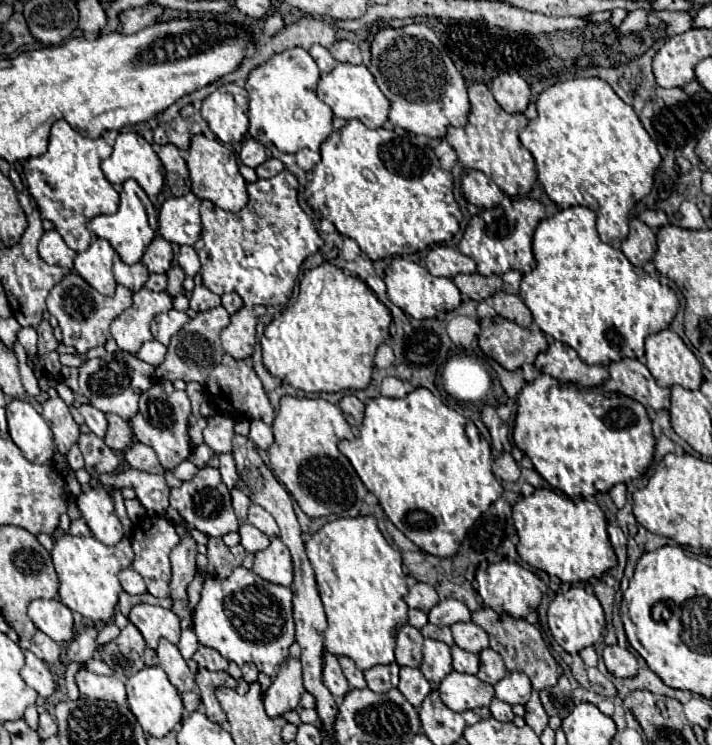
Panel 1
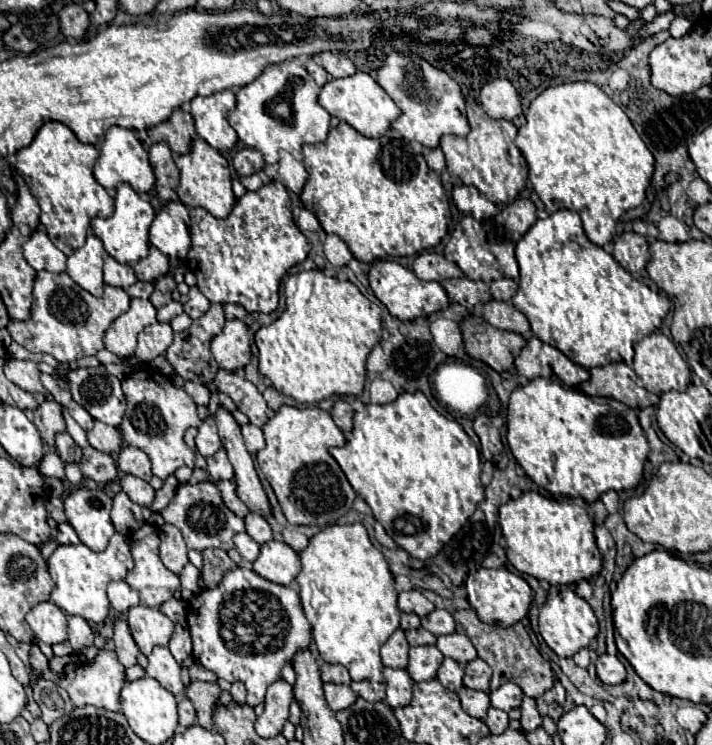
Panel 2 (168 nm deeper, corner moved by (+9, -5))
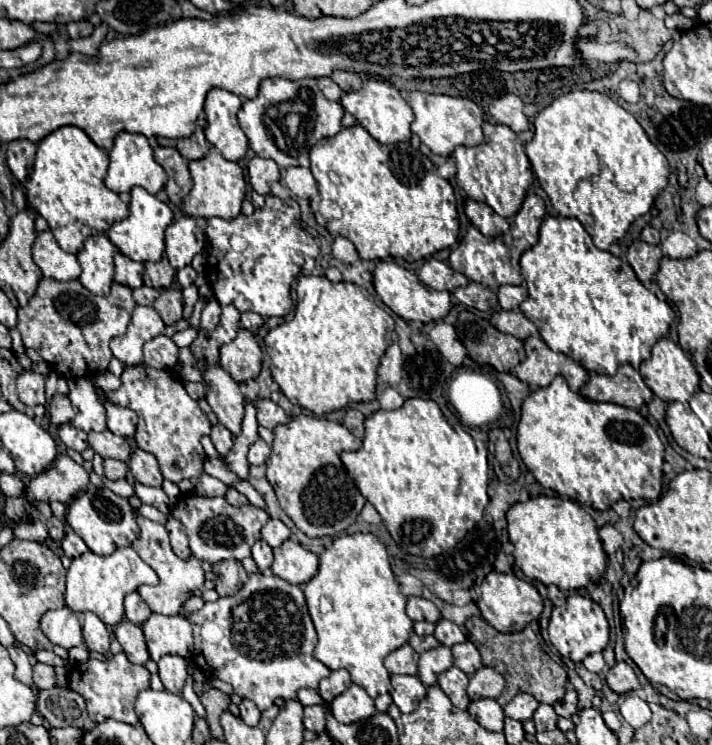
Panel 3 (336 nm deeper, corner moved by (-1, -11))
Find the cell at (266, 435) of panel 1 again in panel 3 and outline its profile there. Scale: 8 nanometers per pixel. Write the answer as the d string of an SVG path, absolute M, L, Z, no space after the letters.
M258 439L258 441L250 447L246 459L248 459L250 465L264 465L268 457L270 457L270 445L268 445L264 439Z

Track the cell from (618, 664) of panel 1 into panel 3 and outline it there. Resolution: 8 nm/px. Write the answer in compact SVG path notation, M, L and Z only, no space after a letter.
M616 663L608 673L606 673L606 683L614 693L628 693L640 687L640 681L634 673L634 669L628 663Z

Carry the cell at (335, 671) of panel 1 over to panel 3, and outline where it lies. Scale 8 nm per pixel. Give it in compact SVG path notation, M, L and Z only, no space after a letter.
M352 685L348 691L338 695L330 705L338 723L356 723L374 715L374 701L364 687Z

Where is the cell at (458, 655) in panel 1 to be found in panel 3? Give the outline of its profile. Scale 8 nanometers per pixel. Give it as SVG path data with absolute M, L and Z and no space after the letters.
M450 667L448 671L444 671L438 677L438 687L450 697L450 701L458 707L458 709L466 709L470 699L466 695L466 687L468 687L468 675L464 671L460 671L458 667Z

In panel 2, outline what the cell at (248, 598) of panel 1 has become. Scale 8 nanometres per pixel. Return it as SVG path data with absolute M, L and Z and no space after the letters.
M242 567L228 571L218 587L202 589L190 601L186 621L188 621L188 629L192 635L194 659L230 683L244 681L244 685L248 689L248 705L250 707L256 707L258 703L264 701L266 687L280 677L282 665L290 663L292 655L300 647L308 647L312 641L310 623L302 613L298 593L284 587L284 585L276 585L276 583L256 575L252 569L242 569Z

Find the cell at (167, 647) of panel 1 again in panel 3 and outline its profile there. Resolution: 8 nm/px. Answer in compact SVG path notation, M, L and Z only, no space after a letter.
M164 655L164 659L158 661L158 675L170 693L182 693L182 687L188 677L186 661L180 655Z

